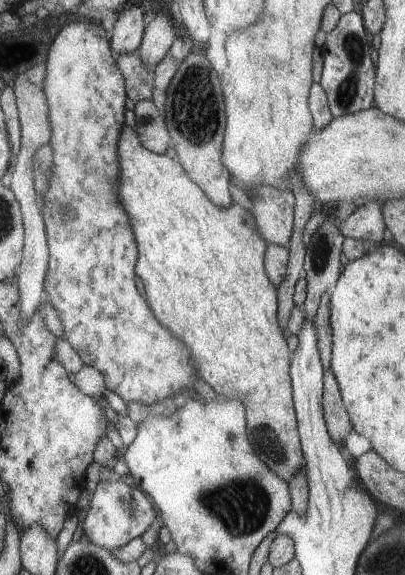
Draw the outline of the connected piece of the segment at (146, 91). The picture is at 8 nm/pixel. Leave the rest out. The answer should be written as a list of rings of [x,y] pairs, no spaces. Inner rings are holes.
[[[131,51],[130,55],[117,57],[115,65],[125,81],[125,95],[136,104],[141,100],[151,100],[153,89],[153,68],[145,67],[138,55],[139,51]]]

